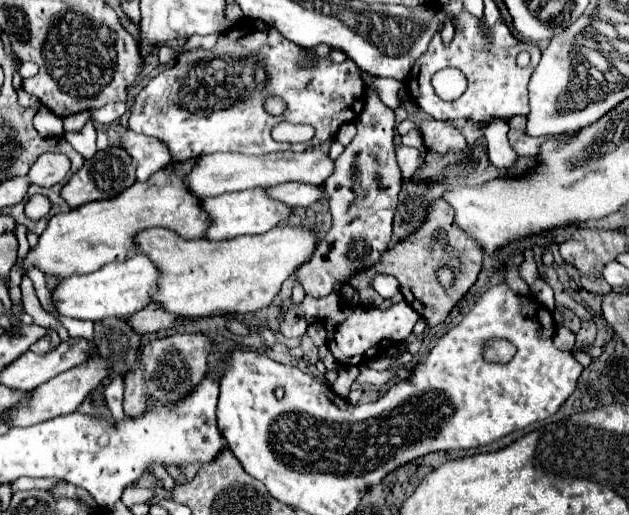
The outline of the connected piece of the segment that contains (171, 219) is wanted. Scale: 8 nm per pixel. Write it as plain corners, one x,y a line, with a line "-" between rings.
187,160
183,164
171,164
155,172
147,182
135,182
129,190
117,194
109,200
89,202
65,214
57,214
49,218
45,232
39,236
37,246
29,248
27,256
21,262
21,272
27,274
27,268
39,268
45,276
69,278
73,274
87,274
95,272
97,268
125,260
137,254
133,244
133,236
139,230
163,226
185,240
201,238
207,228
205,212
199,208
197,198
181,184
183,176
193,168
195,160

